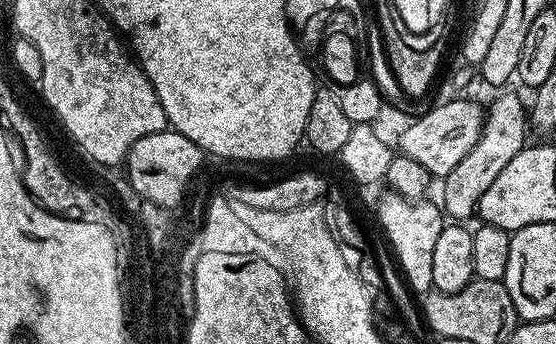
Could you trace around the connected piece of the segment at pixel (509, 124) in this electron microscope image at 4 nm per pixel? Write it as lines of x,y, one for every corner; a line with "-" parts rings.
506,92
503,96
496,97
490,108
488,104
476,146
472,146
472,150
468,150
468,154
456,165
456,170
452,170
441,181
440,204
451,221
466,222
469,221
469,216
473,217
477,213
478,203
487,193
488,186
496,182
500,170
504,170
504,166
508,166
508,162
512,162
512,158
516,158
516,154
527,147
526,132
528,133
528,108
526,104
522,105
522,100
516,93

